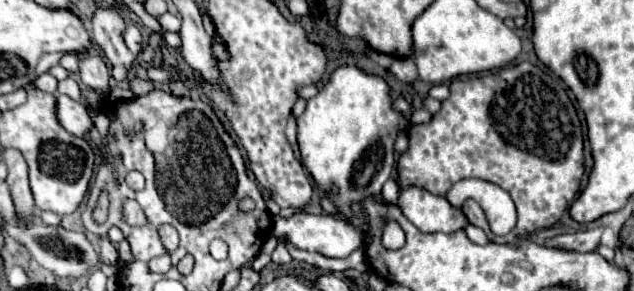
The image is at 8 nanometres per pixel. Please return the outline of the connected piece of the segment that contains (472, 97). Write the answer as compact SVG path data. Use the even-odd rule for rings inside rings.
M523 61L491 73L483 73L479 77L455 79L449 85L449 91L449 97L441 103L441 111L435 113L429 123L411 125L409 149L399 157L397 165L401 187L419 185L423 189L431 189L431 193L445 195L453 183L465 177L479 177L503 187L517 205L517 225L509 235L493 235L483 209L473 199L467 199L461 207L469 223L481 227L493 243L513 243L521 237L527 237L527 233L555 225L561 219L563 211L573 203L579 191L581 177L585 173L581 123L561 83L555 77L551 79L529 61Z

